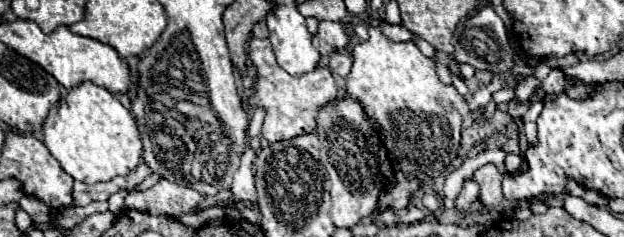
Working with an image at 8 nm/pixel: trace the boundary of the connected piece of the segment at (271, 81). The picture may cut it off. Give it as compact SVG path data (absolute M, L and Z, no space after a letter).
M250 39L250 61L256 67L256 83L254 93L248 97L248 113L252 113L254 107L264 109L266 115L262 123L262 137L268 143L274 143L314 131L318 107L336 99L336 81L330 69L318 65L312 73L292 77L290 73L280 69L268 39Z

